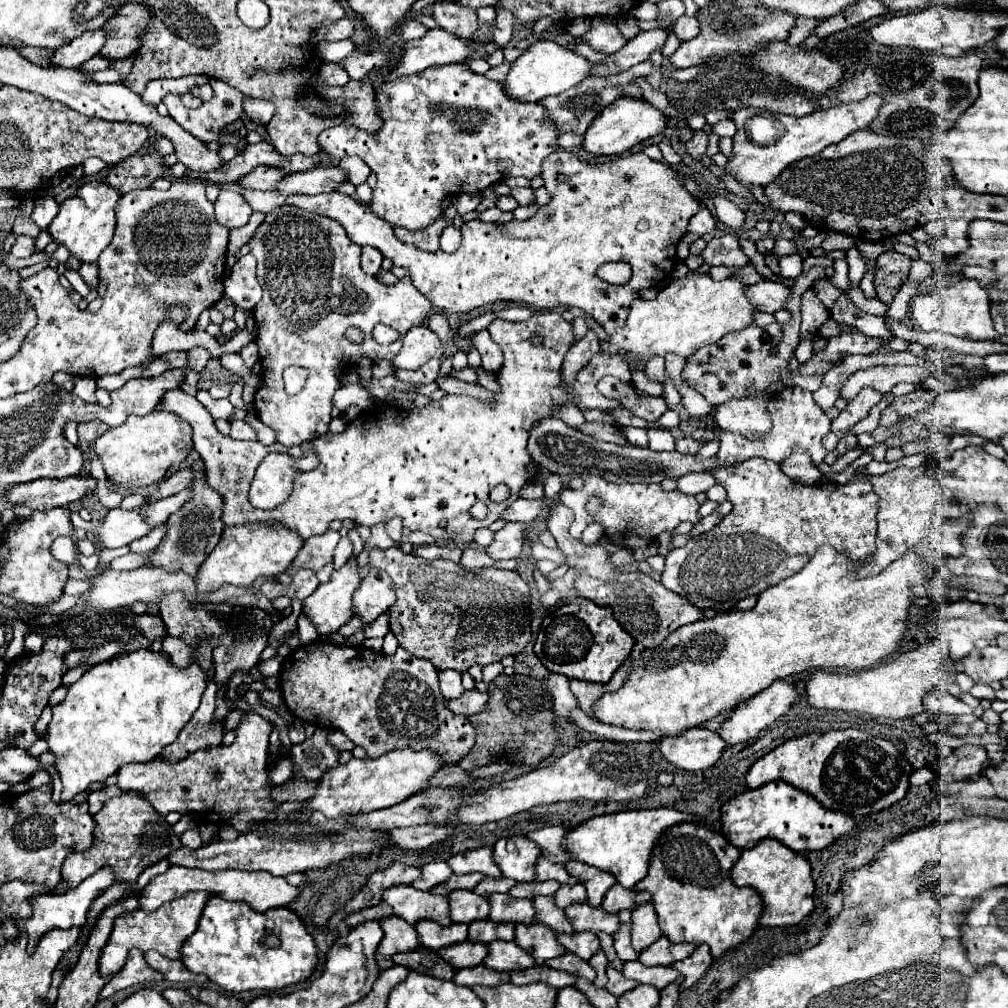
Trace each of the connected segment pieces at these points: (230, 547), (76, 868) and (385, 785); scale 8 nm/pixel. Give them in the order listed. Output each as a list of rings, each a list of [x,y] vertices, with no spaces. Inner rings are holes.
[[[243,524],[243,526],[225,526],[225,534],[221,536],[221,542],[215,546],[213,554],[201,564],[201,570],[197,574],[197,588],[199,592],[211,592],[217,590],[221,584],[233,584],[233,586],[251,586],[255,578],[259,576],[277,576],[279,572],[285,572],[285,568],[293,562],[297,552],[305,540],[295,532],[289,530],[283,524]]]
[[[123,792],[121,796],[107,800],[105,806],[93,818],[97,822],[97,828],[95,828],[97,844],[93,844],[87,852],[69,854],[63,862],[61,874],[63,874],[63,880],[67,878],[71,886],[77,886],[77,882],[85,880],[93,872],[97,872],[101,866],[111,866],[117,872],[119,882],[135,882],[135,878],[147,866],[159,862],[169,852],[181,846],[181,840],[171,832],[171,826],[153,810],[151,802],[131,792]]]
[[[409,748],[391,750],[377,760],[351,758],[351,762],[339,764],[325,772],[325,776],[319,782],[317,794],[303,806],[303,810],[319,810],[327,818],[383,810],[407,800],[413,794],[423,792],[429,786],[431,778],[437,774],[437,770],[443,766],[445,762],[439,754],[433,754],[431,750],[415,752]]]

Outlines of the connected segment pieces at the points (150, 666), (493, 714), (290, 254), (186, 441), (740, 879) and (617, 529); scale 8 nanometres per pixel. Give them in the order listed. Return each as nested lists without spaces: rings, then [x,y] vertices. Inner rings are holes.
[[[135,650],[119,654],[107,662],[91,666],[81,680],[69,686],[67,696],[53,708],[53,720],[47,728],[49,750],[57,754],[55,770],[63,782],[63,802],[89,788],[93,782],[103,782],[113,776],[119,766],[129,762],[149,762],[157,758],[165,746],[175,742],[177,734],[189,722],[199,706],[201,694],[207,686],[207,672],[197,664],[175,668],[169,656],[153,650]]]
[[[497,676],[489,684],[489,706],[485,712],[471,716],[471,724],[477,730],[477,744],[473,750],[459,760],[457,764],[463,770],[475,770],[491,762],[509,762],[509,764],[541,764],[553,756],[559,732],[553,726],[551,712],[551,694],[545,682],[539,682],[529,676]]]
[[[281,206],[277,210],[271,210],[253,238],[249,240],[251,254],[257,258],[257,274],[259,282],[263,286],[263,298],[253,310],[253,318],[257,322],[257,346],[259,346],[259,362],[263,366],[263,386],[259,388],[255,396],[255,410],[257,418],[275,430],[277,442],[291,448],[299,446],[305,440],[311,440],[313,434],[325,434],[329,420],[331,420],[331,408],[333,408],[333,394],[337,390],[337,378],[335,372],[343,368],[351,368],[363,354],[369,358],[387,358],[393,360],[401,350],[401,338],[397,342],[391,342],[387,346],[381,346],[373,340],[371,332],[375,324],[391,326],[403,336],[411,326],[423,324],[425,316],[431,312],[431,302],[425,300],[411,284],[409,277],[399,279],[393,286],[385,286],[377,282],[375,276],[369,276],[361,270],[359,256],[361,246],[351,242],[343,230],[343,226],[331,218],[317,216],[313,212],[295,208],[295,206]],[[357,326],[363,332],[363,342],[355,344],[347,340],[345,332]],[[287,366],[303,366],[309,368],[309,378],[305,388],[295,394],[287,396],[283,392],[283,370]]]
[[[153,410],[147,416],[129,416],[123,426],[109,428],[101,438],[93,442],[95,454],[101,458],[105,474],[119,486],[149,486],[163,480],[165,472],[183,462],[193,450],[191,426],[177,414]]]
[[[761,840],[757,846],[741,850],[741,858],[733,866],[733,882],[737,886],[751,886],[763,898],[763,926],[793,926],[803,922],[815,908],[815,882],[811,868],[803,856],[777,840]]]
[[[587,474],[583,476],[585,484],[583,488],[579,490],[563,490],[559,494],[559,500],[573,510],[573,524],[571,524],[571,534],[575,534],[577,538],[581,536],[581,532],[585,530],[585,526],[591,522],[591,520],[597,520],[605,532],[609,534],[609,538],[619,544],[619,546],[625,546],[625,548],[641,548],[641,546],[647,546],[651,544],[661,532],[671,532],[677,524],[681,522],[699,522],[699,514],[697,514],[697,508],[699,508],[699,502],[693,498],[693,496],[685,496],[677,490],[673,492],[663,492],[659,484],[613,484],[613,482],[607,482],[607,480],[601,480],[599,476],[593,476],[593,474]],[[597,494],[601,500],[603,500],[603,506],[601,510],[595,514],[595,518],[587,512],[583,512],[583,506],[585,502]]]

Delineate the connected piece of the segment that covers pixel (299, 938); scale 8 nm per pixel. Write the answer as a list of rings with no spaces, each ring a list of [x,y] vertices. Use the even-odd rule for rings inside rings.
[[[211,896],[193,936],[181,948],[181,960],[191,972],[205,974],[211,982],[231,992],[243,990],[279,990],[297,982],[305,982],[319,962],[315,940],[307,934],[303,920],[289,908],[255,912],[247,902],[229,902],[221,896]]]

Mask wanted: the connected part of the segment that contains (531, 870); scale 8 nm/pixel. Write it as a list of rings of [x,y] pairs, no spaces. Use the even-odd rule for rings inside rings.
[[[515,836],[517,852],[507,852],[507,840],[501,838],[493,846],[493,858],[499,864],[505,878],[513,878],[515,882],[531,882],[535,880],[535,862],[541,856],[541,848],[535,842],[529,842],[527,836]]]

